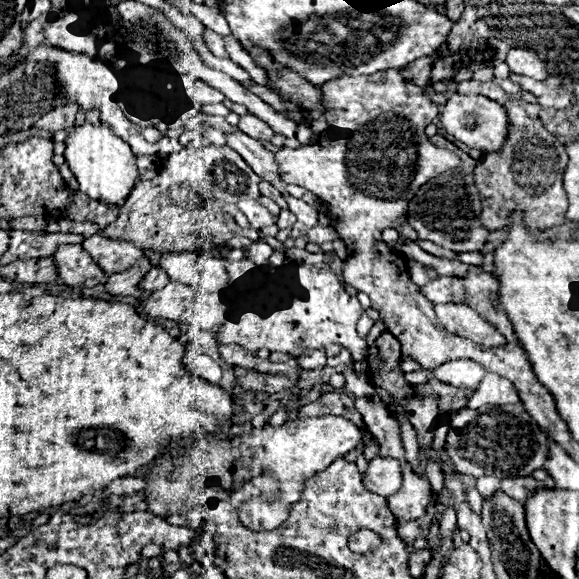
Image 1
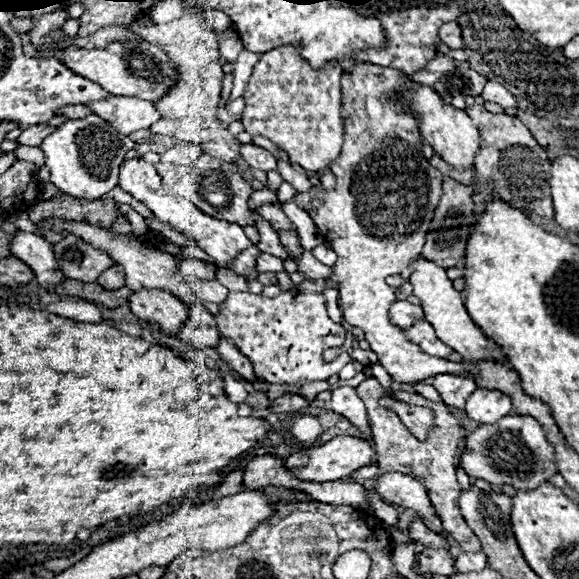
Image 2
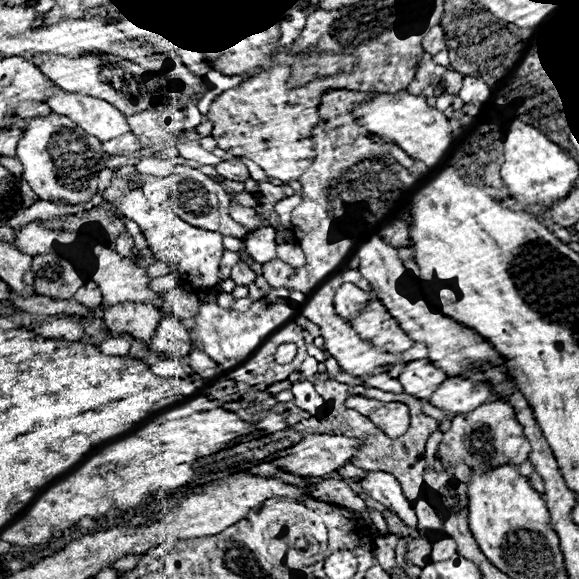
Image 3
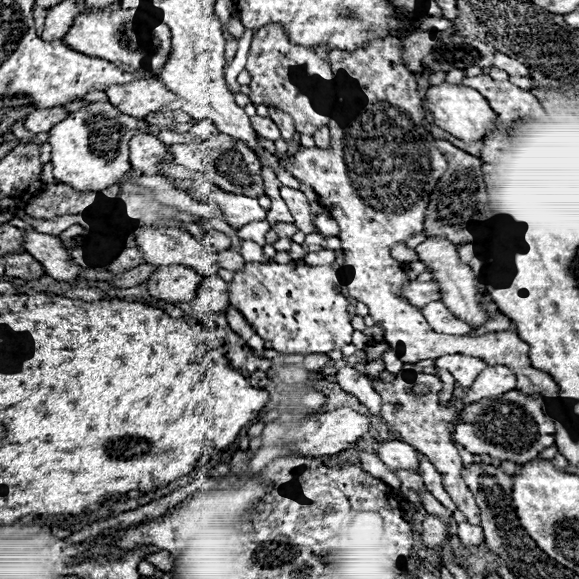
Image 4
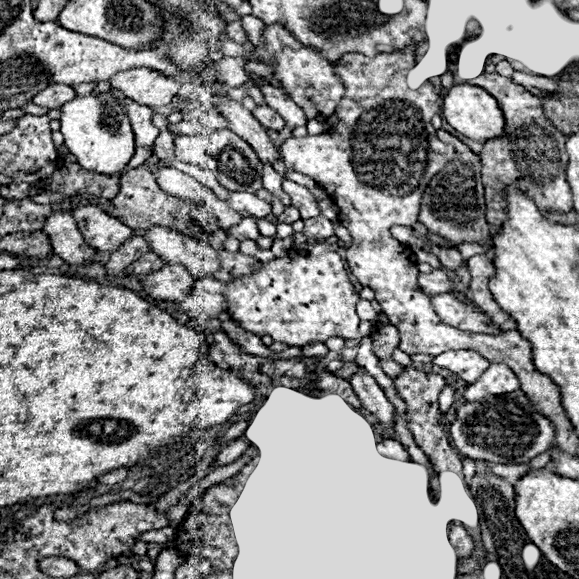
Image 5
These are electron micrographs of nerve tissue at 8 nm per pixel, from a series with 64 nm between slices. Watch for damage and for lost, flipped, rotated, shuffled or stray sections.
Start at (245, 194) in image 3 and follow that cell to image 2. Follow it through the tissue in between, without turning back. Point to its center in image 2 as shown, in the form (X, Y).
(266, 196)

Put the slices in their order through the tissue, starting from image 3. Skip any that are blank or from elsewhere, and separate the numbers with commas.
3, 2, 4, 5, 1

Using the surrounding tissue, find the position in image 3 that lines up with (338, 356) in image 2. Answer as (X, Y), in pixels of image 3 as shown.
(294, 355)

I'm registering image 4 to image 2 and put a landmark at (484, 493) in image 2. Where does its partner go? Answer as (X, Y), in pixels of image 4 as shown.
(483, 462)

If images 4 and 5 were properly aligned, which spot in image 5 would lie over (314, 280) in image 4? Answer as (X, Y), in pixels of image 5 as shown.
(314, 266)

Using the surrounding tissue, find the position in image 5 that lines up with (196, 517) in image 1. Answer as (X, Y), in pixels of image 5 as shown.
(184, 504)

